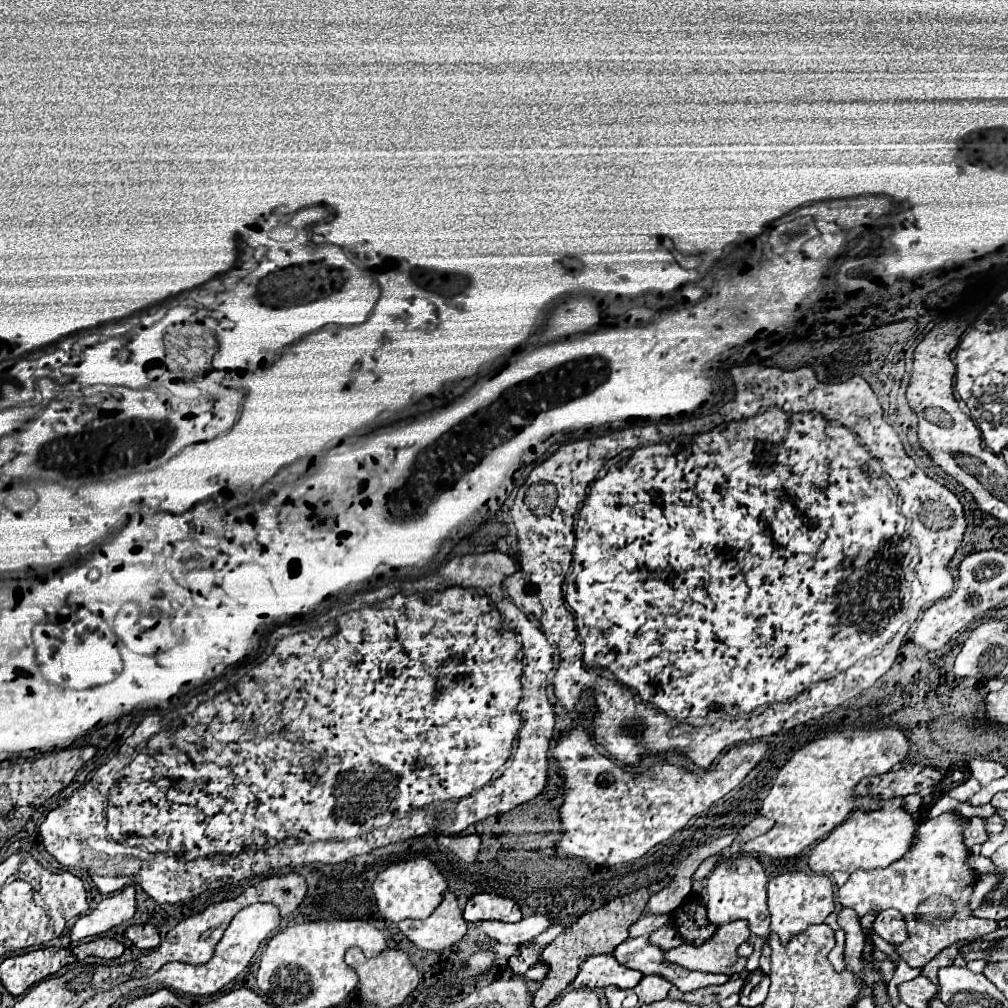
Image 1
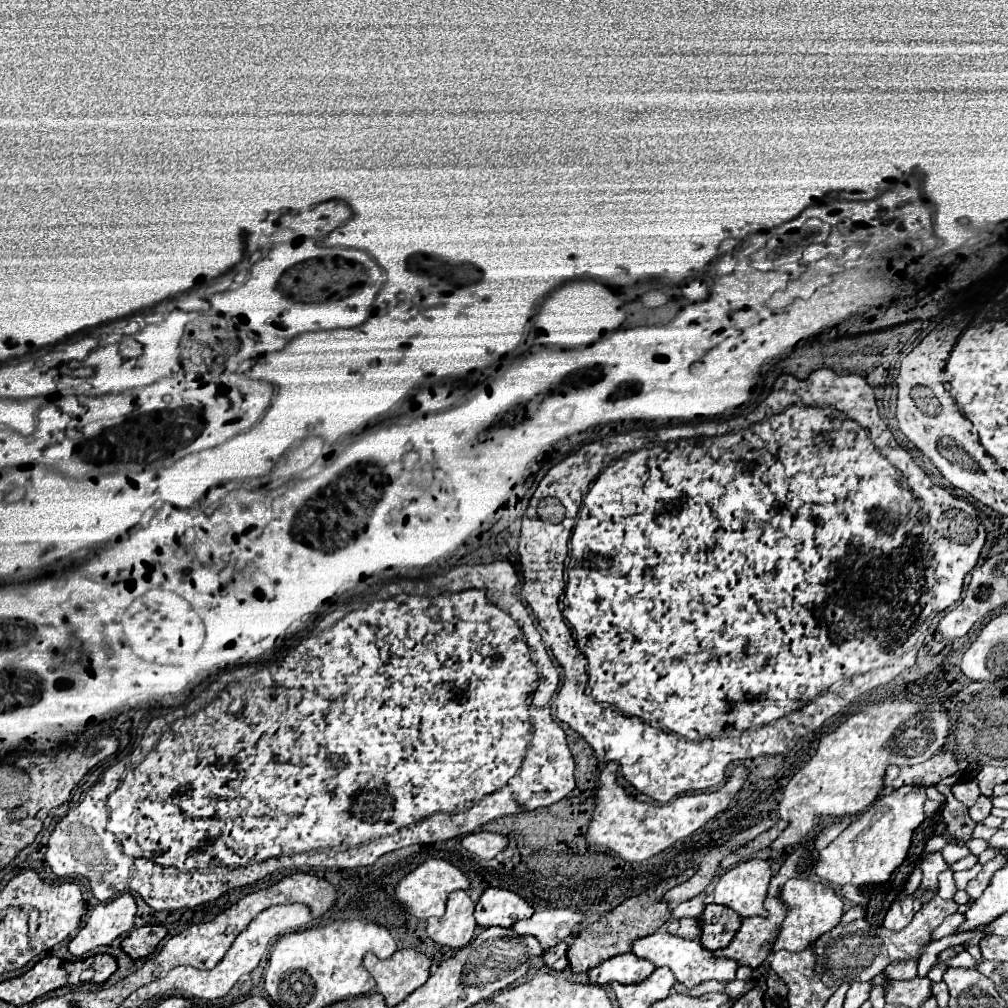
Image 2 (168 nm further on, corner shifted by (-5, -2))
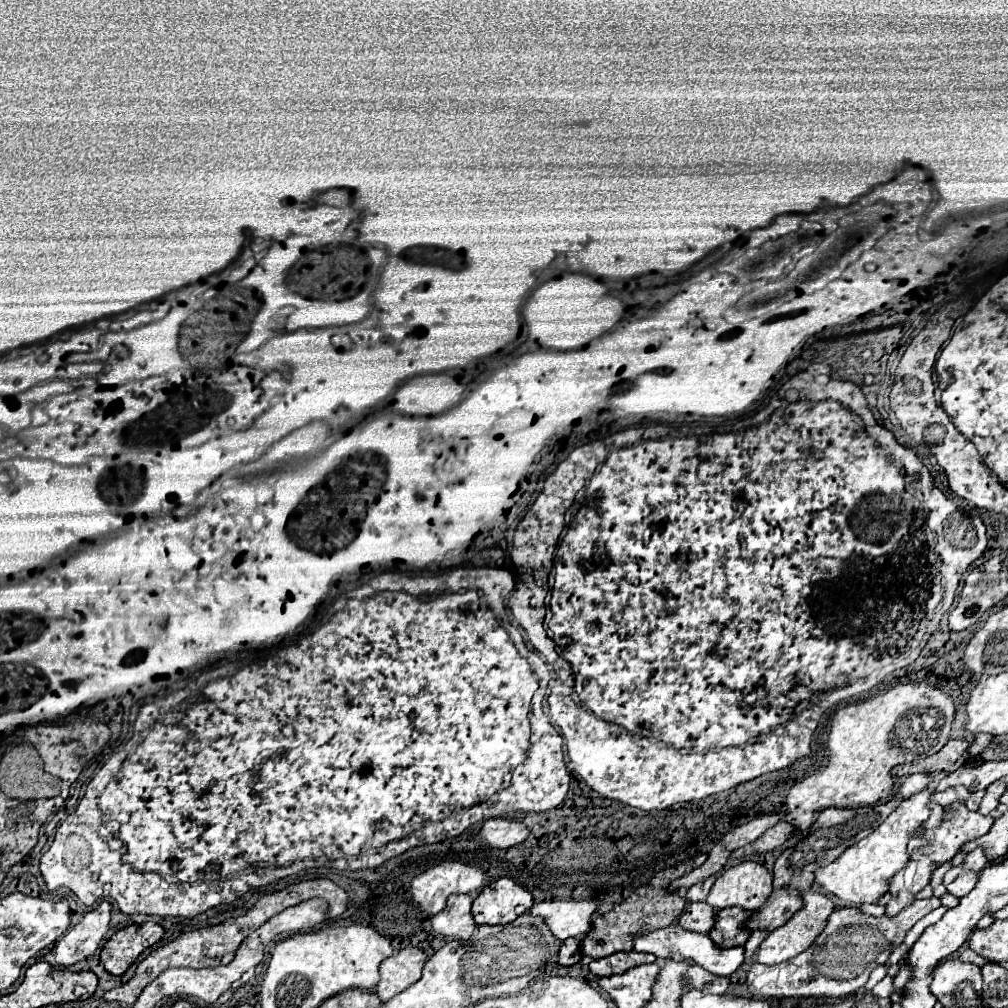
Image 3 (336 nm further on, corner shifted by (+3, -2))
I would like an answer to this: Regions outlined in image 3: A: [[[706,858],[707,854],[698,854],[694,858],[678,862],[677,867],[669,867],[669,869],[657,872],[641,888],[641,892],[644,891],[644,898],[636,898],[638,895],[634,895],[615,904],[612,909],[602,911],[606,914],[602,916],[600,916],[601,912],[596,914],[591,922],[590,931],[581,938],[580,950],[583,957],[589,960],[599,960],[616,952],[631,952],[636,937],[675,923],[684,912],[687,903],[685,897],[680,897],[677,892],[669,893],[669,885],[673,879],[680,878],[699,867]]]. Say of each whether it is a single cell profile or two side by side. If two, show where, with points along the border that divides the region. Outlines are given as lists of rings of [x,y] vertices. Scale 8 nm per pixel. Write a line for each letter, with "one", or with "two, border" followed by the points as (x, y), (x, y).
A: one

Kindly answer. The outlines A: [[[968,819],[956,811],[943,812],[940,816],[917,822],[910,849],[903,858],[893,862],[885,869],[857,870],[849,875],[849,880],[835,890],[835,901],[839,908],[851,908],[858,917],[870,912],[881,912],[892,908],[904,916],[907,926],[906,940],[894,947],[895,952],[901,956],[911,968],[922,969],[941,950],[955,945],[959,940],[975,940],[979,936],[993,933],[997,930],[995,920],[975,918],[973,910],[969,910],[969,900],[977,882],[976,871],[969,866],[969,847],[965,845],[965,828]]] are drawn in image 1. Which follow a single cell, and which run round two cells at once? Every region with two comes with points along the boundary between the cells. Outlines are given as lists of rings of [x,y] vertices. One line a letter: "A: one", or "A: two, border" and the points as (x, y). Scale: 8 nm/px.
A: one

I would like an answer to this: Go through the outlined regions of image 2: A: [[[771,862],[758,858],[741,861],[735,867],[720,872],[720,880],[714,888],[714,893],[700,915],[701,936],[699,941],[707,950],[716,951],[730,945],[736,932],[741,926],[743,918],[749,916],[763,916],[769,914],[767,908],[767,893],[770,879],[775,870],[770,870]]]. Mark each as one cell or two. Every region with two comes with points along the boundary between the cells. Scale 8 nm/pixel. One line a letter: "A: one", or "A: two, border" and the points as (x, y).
A: two, border (710, 901), (730, 907), (742, 918)

